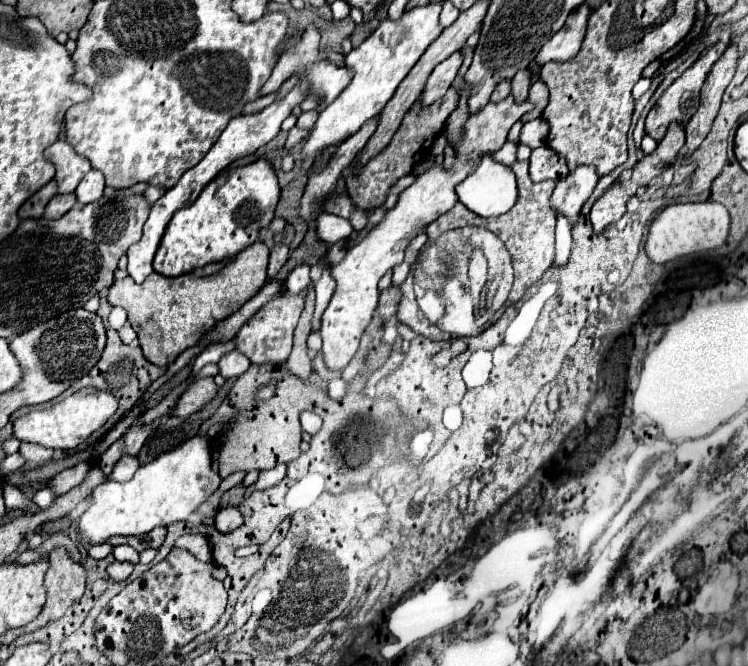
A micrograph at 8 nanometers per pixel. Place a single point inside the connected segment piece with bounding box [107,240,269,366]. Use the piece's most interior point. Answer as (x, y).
(169, 315)

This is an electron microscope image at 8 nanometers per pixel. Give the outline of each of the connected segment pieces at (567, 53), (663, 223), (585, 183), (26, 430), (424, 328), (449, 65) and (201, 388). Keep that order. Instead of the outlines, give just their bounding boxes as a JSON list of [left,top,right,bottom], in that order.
[[537,4,591,66],[645,202,729,264],[551,166,599,224],[13,388,119,450],[397,282,445,340],[421,50,463,106],[175,378,217,420]]

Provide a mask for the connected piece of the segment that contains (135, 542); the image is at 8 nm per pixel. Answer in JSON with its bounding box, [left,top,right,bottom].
[106,528,167,552]

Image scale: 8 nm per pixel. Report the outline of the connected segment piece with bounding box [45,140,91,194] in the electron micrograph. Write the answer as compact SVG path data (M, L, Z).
M57 140L45 150L47 160L51 160L57 168L55 180L59 184L59 194L75 192L77 184L91 170L91 164L85 156L79 156L65 140Z

